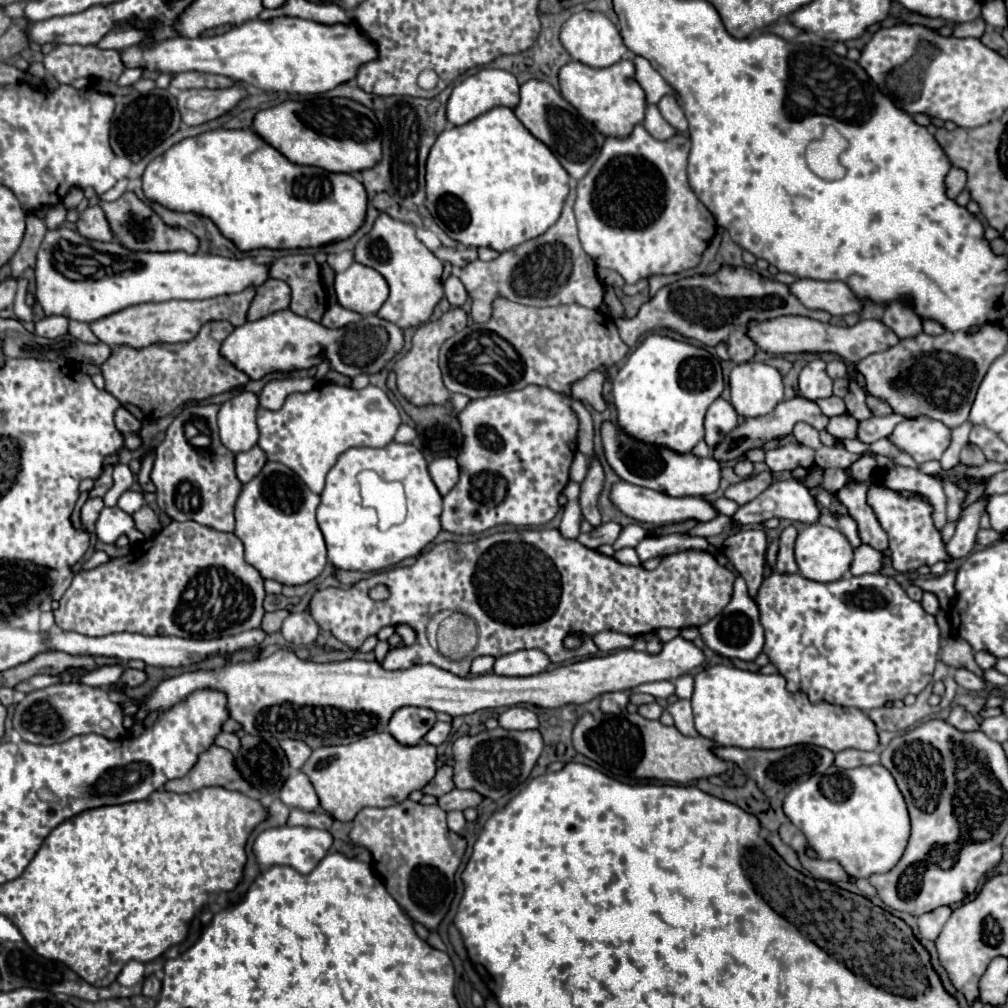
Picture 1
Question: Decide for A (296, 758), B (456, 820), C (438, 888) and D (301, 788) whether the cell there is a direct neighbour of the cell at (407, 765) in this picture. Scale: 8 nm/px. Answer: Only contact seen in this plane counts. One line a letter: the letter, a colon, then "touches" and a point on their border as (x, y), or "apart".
A: touches (306, 761)
B: apart
C: touches (377, 807)
D: touches (311, 785)

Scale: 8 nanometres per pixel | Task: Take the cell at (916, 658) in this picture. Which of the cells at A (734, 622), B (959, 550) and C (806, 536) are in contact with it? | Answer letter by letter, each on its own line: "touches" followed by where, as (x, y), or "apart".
A: touches (760, 623)
B: apart
C: touches (820, 581)

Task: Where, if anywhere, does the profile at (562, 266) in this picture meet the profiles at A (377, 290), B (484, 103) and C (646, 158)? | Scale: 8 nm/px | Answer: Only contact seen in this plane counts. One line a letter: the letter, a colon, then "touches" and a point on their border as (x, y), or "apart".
A: apart
B: apart
C: touches (578, 229)

